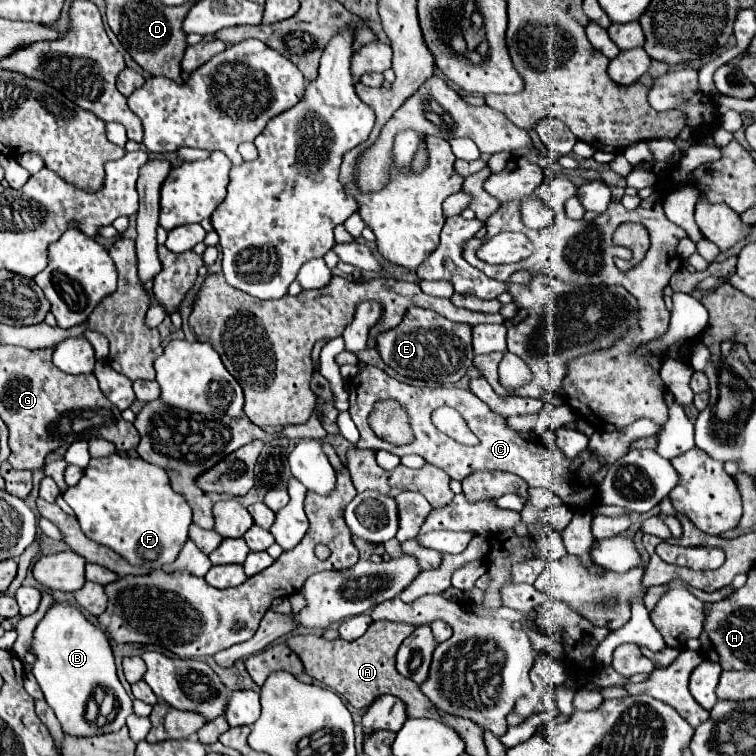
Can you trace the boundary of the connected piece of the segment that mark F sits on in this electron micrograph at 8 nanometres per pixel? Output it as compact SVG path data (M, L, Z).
M119 454L93 458L83 478L63 498L73 508L87 538L109 546L137 568L159 570L163 564L175 562L187 542L187 528L191 524L189 504L173 492L163 468L141 458Z

